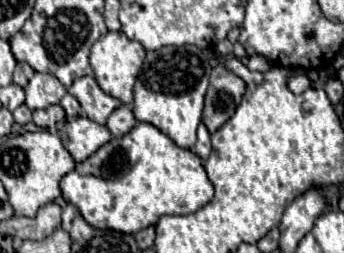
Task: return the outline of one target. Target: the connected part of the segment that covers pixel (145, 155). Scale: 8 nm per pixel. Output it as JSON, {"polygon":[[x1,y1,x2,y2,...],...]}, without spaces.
{"polygon":[[138,122,128,134,110,140,88,160,76,164,76,168,62,178,60,188,64,198,78,206,90,226,100,230,120,230,124,234,134,234,142,228,154,226,164,214,192,214,214,196,214,186,206,176,202,160,192,154,192,150,176,146,166,134,146,122]]}

